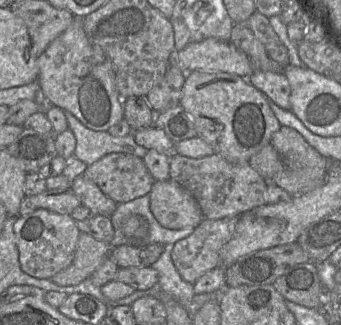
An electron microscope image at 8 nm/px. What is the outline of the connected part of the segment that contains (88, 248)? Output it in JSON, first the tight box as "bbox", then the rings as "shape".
{"bbox":[50,231,111,286],"shape":[[[80,231],[72,263],[50,279],[61,286],[77,285],[93,274],[110,255],[111,249],[109,243]]]}

